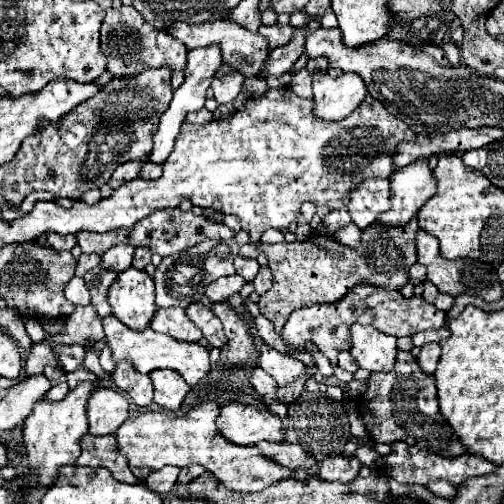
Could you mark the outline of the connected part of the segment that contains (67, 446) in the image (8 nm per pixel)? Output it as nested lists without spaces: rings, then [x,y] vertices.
[[[83,382],[59,402],[39,400],[33,406],[31,416],[27,416],[27,420],[23,422],[23,446],[25,446],[23,458],[25,458],[29,474],[35,476],[41,490],[47,490],[51,480],[55,480],[57,468],[77,462],[77,458],[81,454],[79,442],[87,434],[85,406],[87,406],[87,398],[93,392],[93,388],[95,388],[95,384]]]

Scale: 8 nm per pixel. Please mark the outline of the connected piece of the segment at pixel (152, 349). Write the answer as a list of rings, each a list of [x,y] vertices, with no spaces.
[[[113,314],[103,318],[103,328],[105,328],[107,346],[111,348],[111,354],[113,354],[113,362],[115,364],[129,362],[141,374],[149,374],[151,370],[157,370],[157,368],[171,368],[171,370],[177,370],[185,378],[185,382],[189,386],[193,386],[201,378],[205,378],[205,374],[211,368],[211,364],[209,364],[209,350],[205,346],[197,344],[197,342],[193,342],[193,344],[191,342],[179,342],[179,340],[173,340],[171,336],[159,334],[159,332],[155,332],[151,328],[135,332],[131,328],[127,328]]]

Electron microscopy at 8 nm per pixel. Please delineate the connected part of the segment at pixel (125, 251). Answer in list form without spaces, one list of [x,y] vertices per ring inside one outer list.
[[[129,244],[113,246],[113,248],[109,248],[109,250],[101,256],[101,268],[105,268],[105,270],[115,270],[115,272],[127,270],[127,268],[131,266],[133,252],[135,252],[135,248],[129,246]]]

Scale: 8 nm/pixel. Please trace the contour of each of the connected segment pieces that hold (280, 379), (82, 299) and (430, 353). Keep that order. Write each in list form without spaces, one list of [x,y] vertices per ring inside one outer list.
[[[263,346],[261,348],[261,354],[259,354],[257,364],[269,376],[273,376],[277,384],[291,384],[291,380],[299,378],[307,370],[303,362],[299,362],[295,358],[289,358],[287,354],[279,354],[277,350],[273,350],[269,346]]]
[[[73,278],[67,286],[65,286],[65,296],[67,300],[71,300],[73,304],[89,304],[89,290],[85,288],[83,278]]]
[[[431,342],[431,344],[425,344],[425,346],[421,348],[421,352],[419,352],[419,356],[417,356],[417,362],[419,362],[419,366],[421,366],[423,372],[433,374],[435,368],[437,368],[439,356],[441,356],[441,348],[439,348],[439,344]]]

